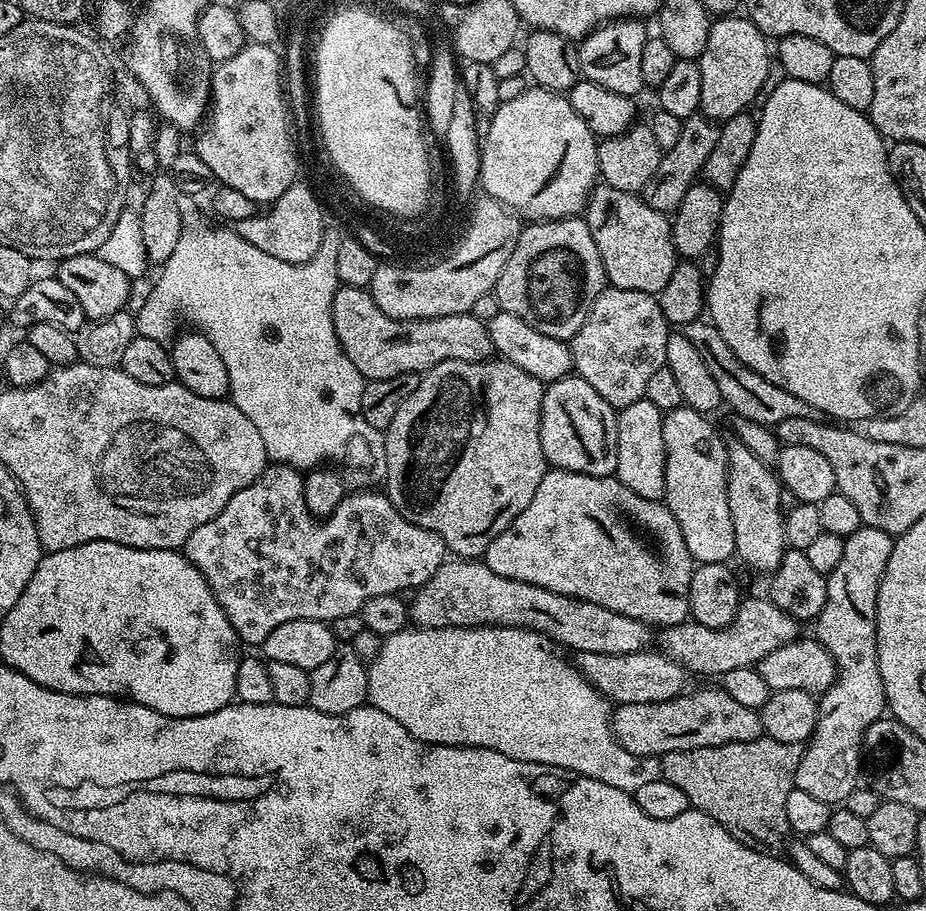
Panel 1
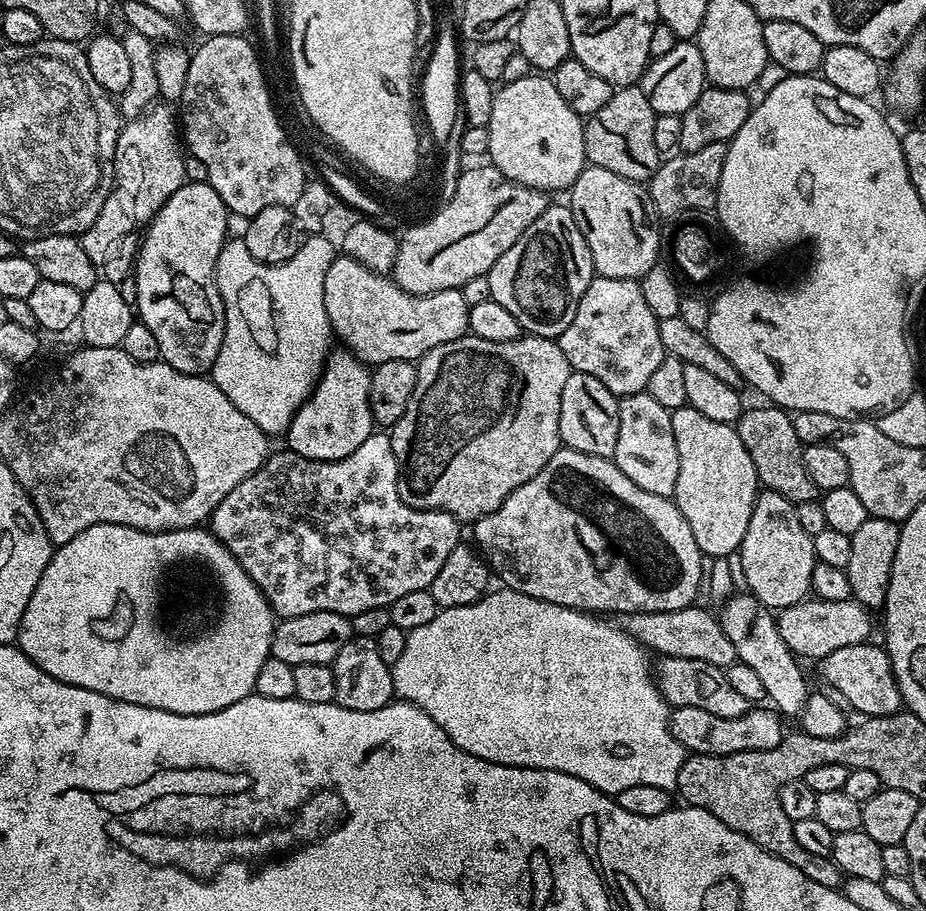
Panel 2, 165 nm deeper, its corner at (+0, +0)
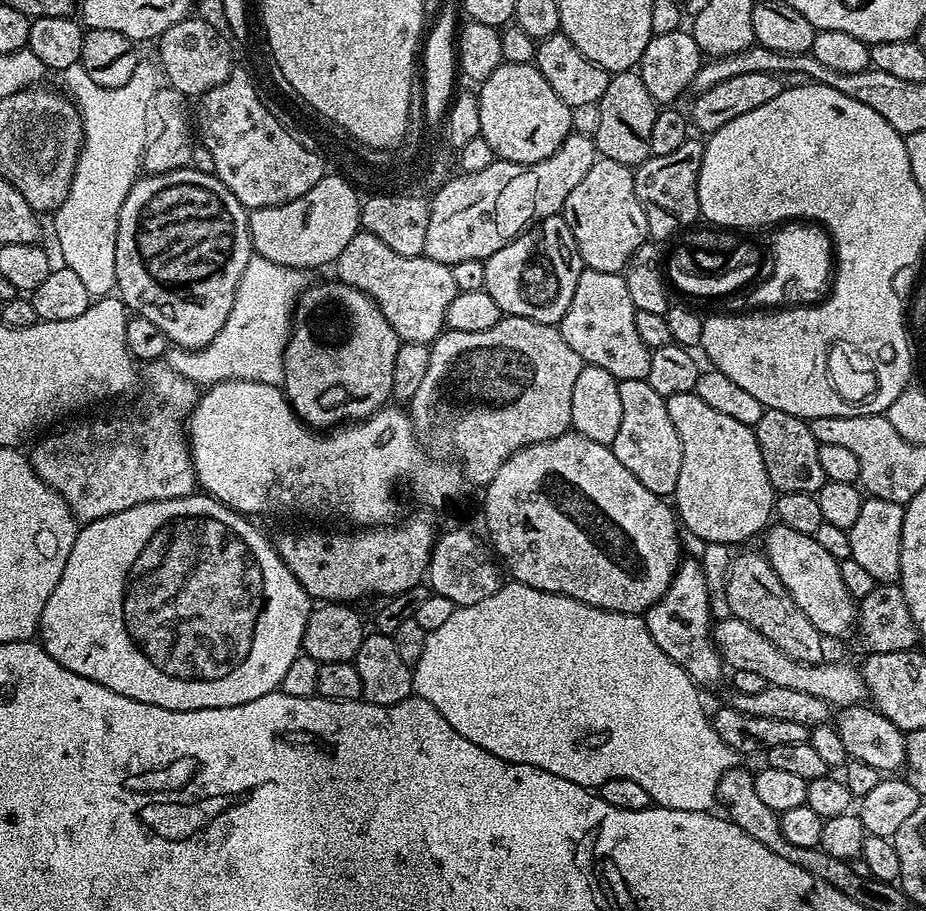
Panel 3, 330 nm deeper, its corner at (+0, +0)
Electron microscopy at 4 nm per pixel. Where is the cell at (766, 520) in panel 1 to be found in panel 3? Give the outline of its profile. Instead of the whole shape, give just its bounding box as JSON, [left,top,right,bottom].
[762,522,858,638]

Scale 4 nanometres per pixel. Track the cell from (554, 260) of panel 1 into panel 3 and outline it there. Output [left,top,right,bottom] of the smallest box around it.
[484,215,584,325]

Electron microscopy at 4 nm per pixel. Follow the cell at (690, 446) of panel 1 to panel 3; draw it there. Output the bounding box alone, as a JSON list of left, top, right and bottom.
[666,392,774,544]

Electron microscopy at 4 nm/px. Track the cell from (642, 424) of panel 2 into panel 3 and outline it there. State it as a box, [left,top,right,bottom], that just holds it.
[610,380,682,498]

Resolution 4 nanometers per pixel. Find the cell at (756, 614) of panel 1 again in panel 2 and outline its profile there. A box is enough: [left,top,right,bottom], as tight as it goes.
[776,598,873,662]

